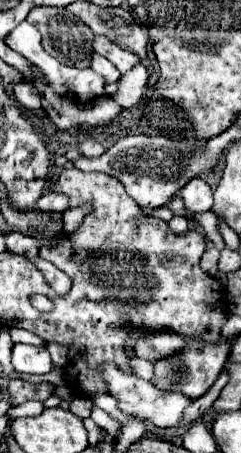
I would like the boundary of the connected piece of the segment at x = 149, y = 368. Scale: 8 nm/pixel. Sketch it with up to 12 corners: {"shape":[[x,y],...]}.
{"shape":[[129,360],[133,372],[153,380],[153,364],[147,360]]}

